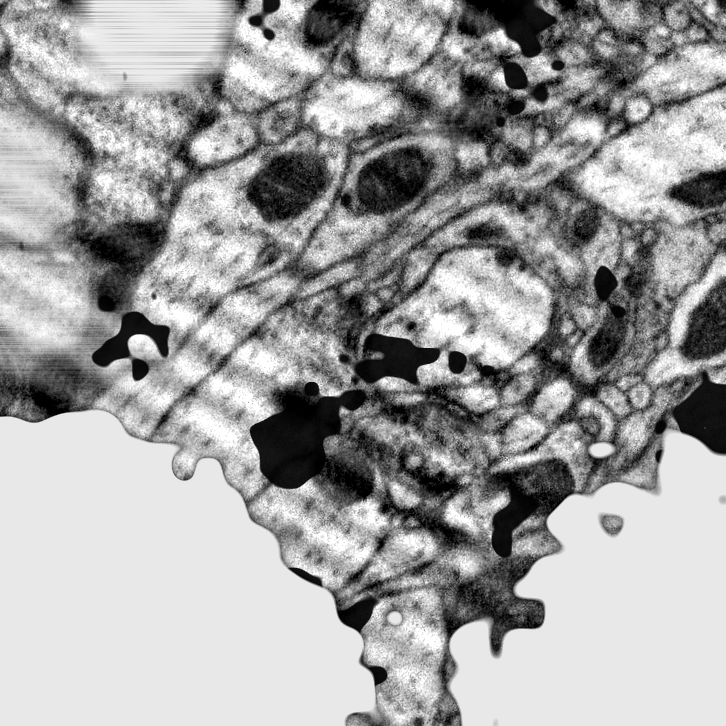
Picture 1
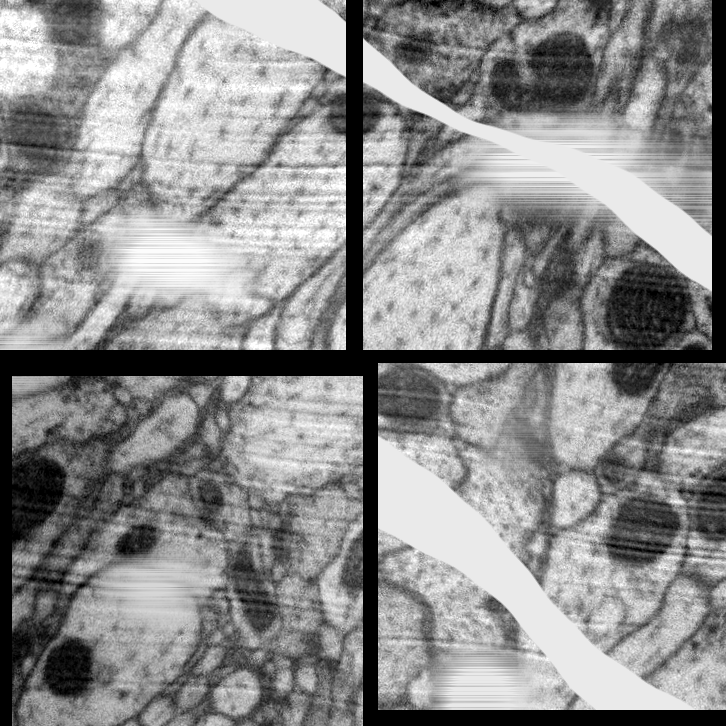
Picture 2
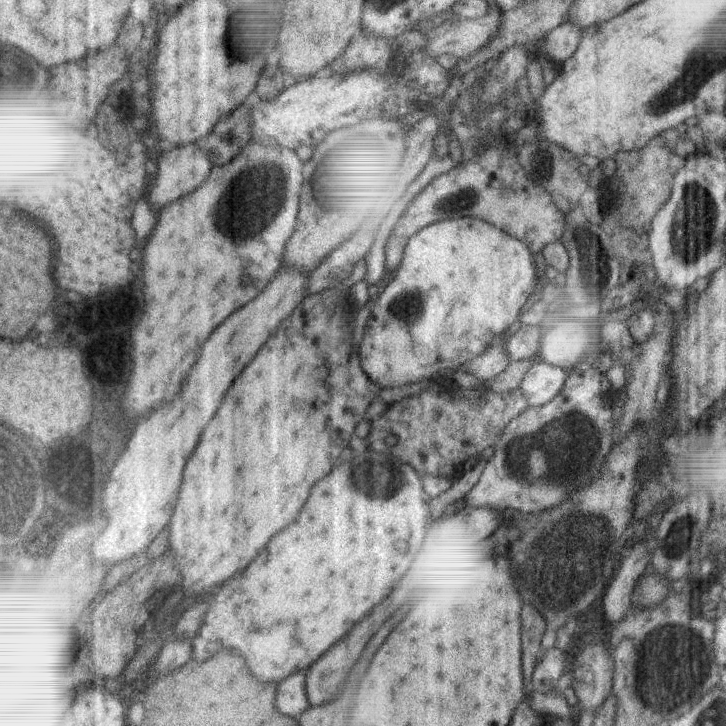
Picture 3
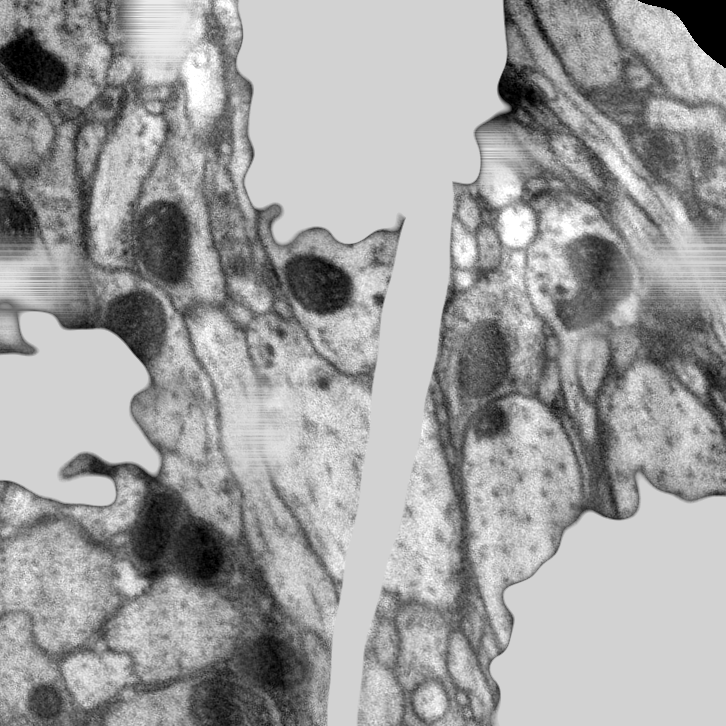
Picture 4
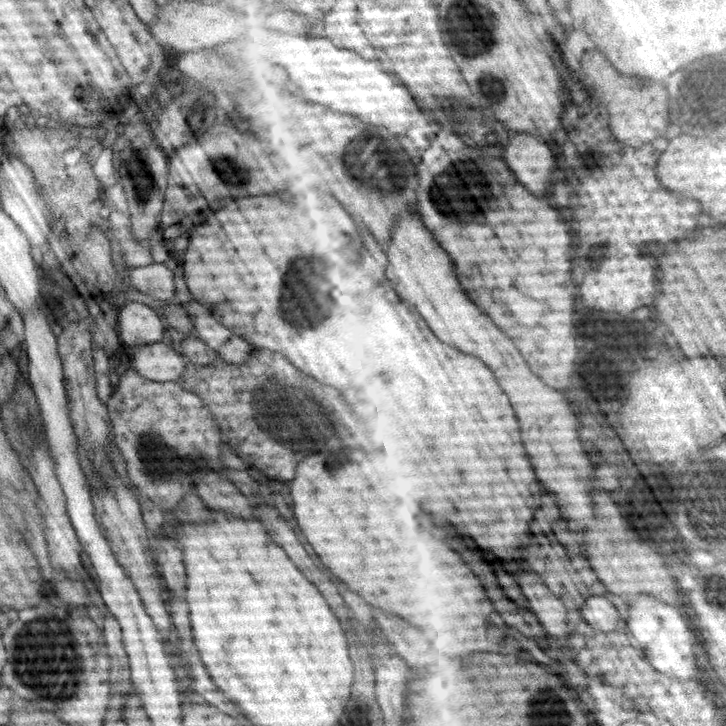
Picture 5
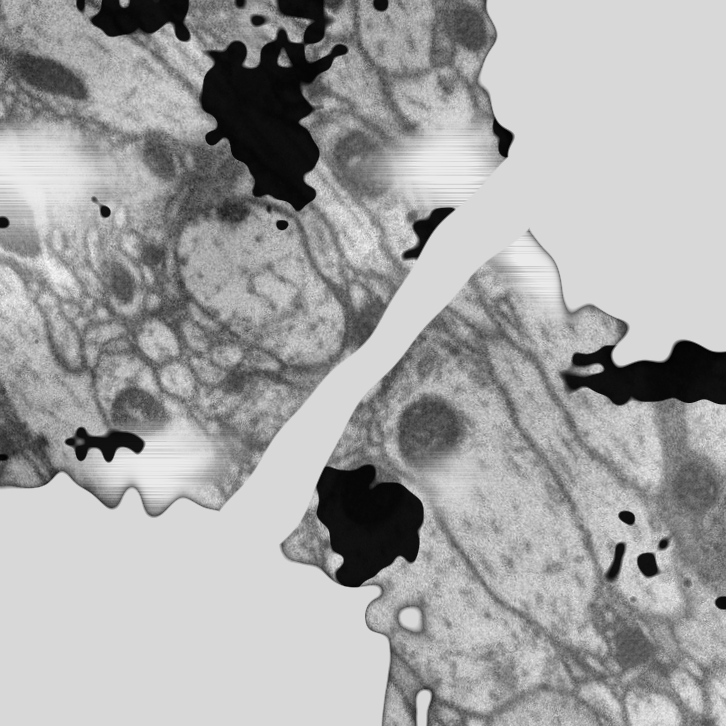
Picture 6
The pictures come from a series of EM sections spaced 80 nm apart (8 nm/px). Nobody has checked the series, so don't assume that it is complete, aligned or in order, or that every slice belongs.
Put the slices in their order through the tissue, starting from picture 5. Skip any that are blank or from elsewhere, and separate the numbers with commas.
5, 4, 2, 3, 1, 6

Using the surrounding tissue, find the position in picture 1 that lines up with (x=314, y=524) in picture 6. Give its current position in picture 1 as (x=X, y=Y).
(x=396, y=517)

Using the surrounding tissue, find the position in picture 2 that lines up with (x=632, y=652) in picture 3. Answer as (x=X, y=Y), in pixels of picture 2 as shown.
(x=605, y=292)

